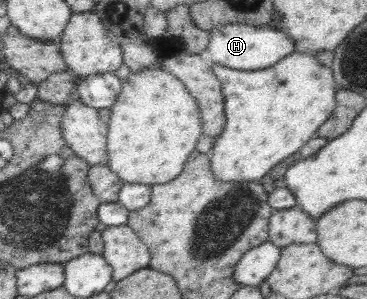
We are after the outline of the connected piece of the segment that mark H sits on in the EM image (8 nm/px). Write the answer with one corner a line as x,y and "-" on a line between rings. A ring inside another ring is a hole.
248,24
219,25
209,31
210,44
205,50
205,56
211,64
218,63
240,70
260,70
271,67
280,59
295,52
293,40
281,30
271,25
252,26

